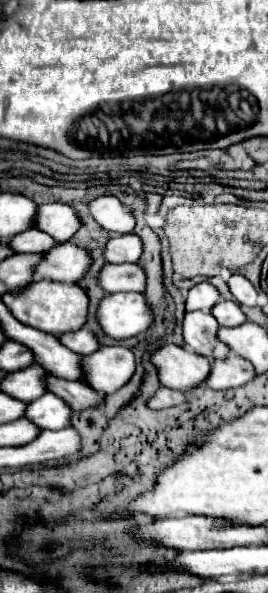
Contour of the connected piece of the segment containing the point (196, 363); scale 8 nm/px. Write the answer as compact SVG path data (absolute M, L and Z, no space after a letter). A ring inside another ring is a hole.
M164 345L150 355L150 363L156 367L160 385L170 389L188 391L198 387L208 375L210 361L202 355L190 353L180 345Z

